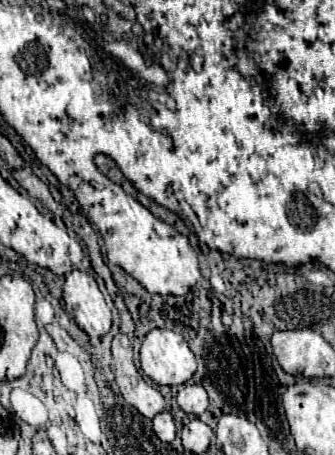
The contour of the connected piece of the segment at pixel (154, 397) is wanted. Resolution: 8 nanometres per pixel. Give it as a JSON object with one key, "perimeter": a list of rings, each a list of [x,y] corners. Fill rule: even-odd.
{"perimeter":[[[117,333],[113,337],[111,351],[113,351],[113,363],[115,363],[115,383],[121,395],[125,397],[125,401],[133,405],[147,419],[153,419],[157,413],[163,413],[165,399],[155,387],[149,387],[143,381],[141,373],[137,371],[133,363],[131,341],[123,333]]]}

